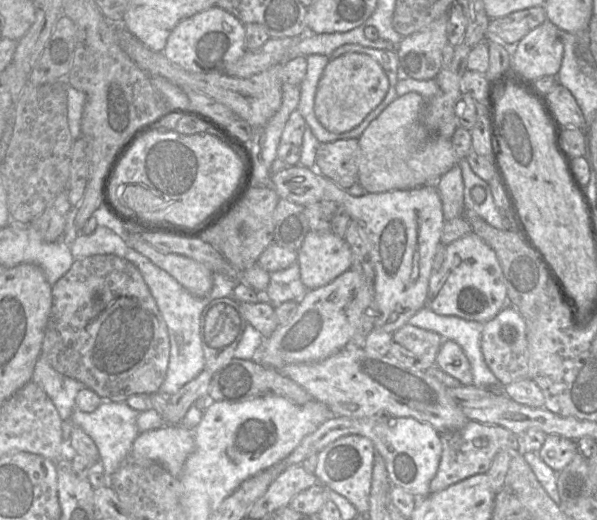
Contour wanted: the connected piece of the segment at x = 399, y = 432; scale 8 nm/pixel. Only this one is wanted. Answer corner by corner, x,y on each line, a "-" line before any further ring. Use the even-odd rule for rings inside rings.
370,416
365,418
332,417
316,431
307,435
300,444
279,463
271,466
278,474
292,465
300,465
307,457
317,454
330,443
346,435
361,435
369,438
385,464
393,485
402,487
417,498
429,495
430,482
434,478
442,452
439,432
428,423
411,417

